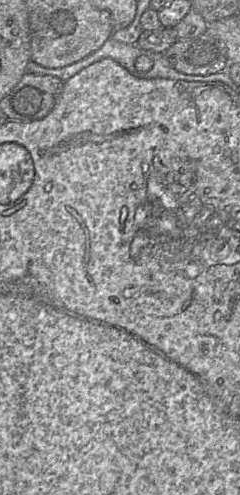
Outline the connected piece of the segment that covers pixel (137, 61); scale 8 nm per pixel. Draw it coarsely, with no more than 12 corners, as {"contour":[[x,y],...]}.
{"contour":[[113,39],[71,65],[46,68],[30,60],[26,72],[65,82],[104,58],[141,79],[221,82],[219,72],[188,75],[163,53]]}

